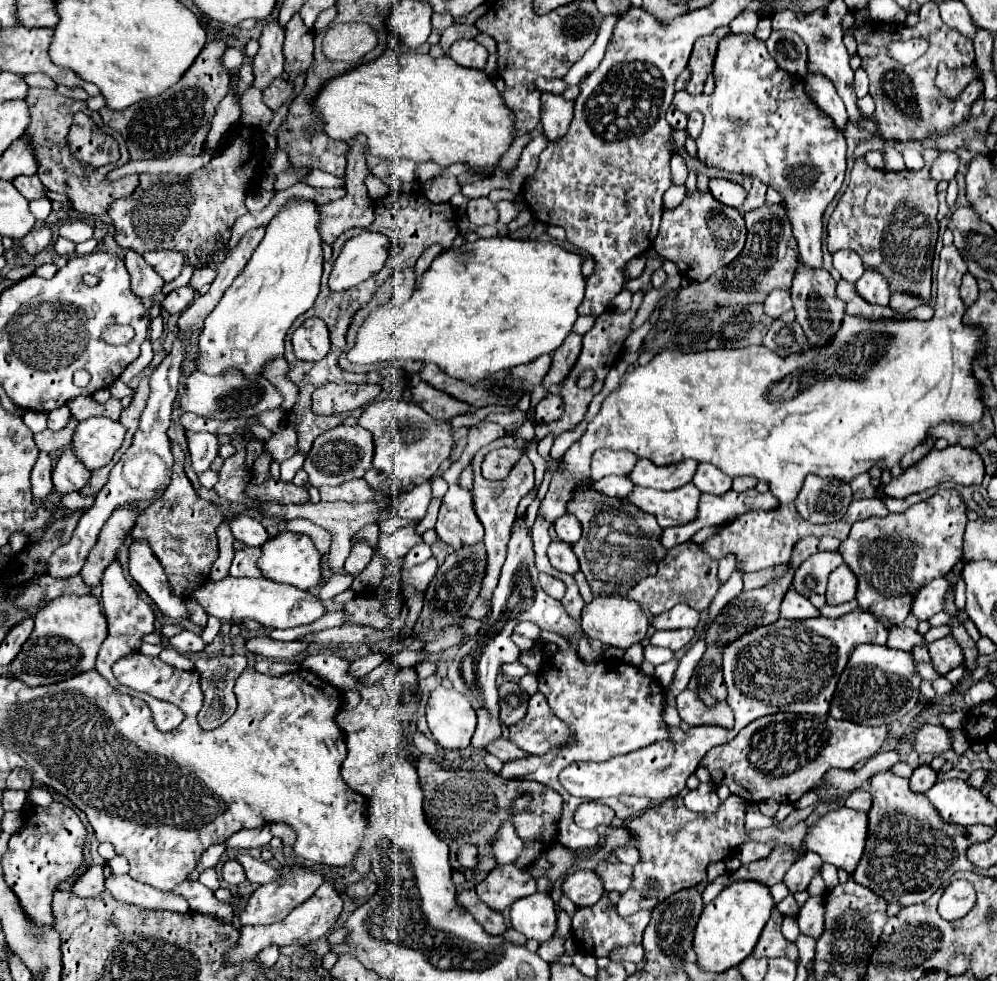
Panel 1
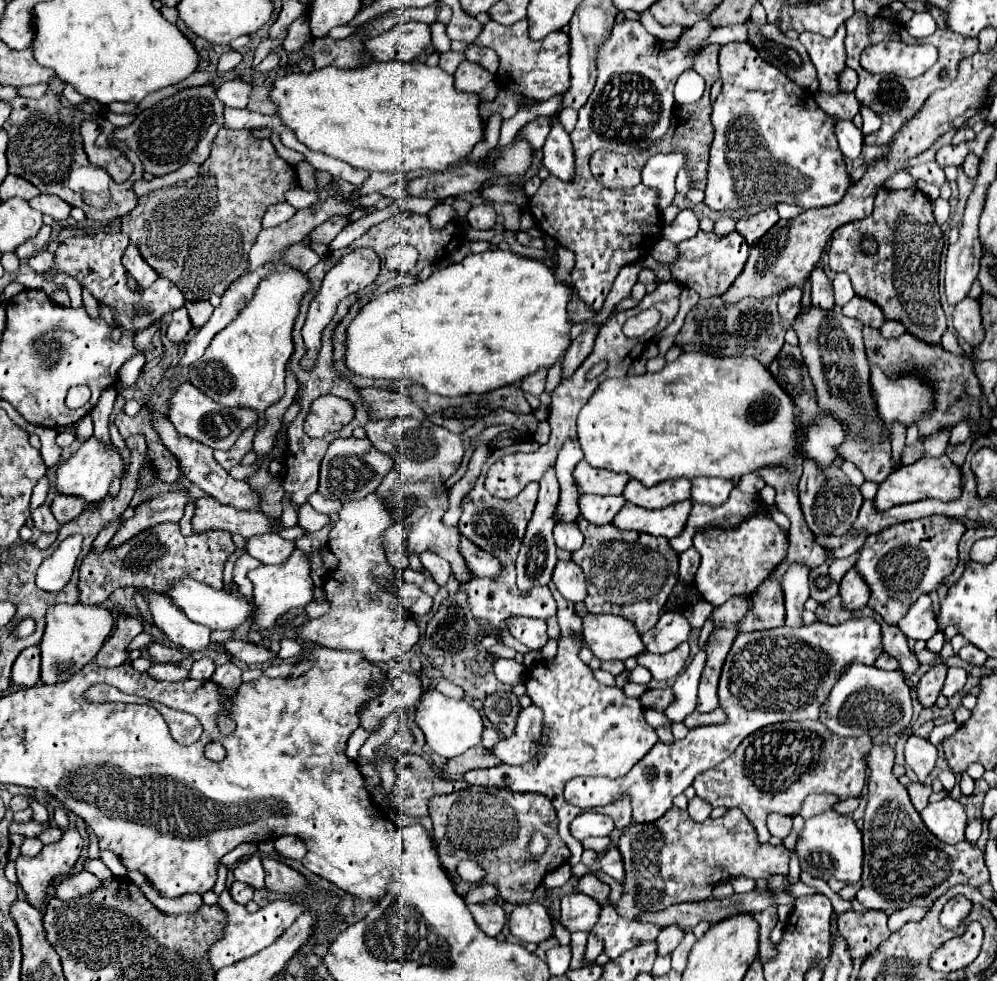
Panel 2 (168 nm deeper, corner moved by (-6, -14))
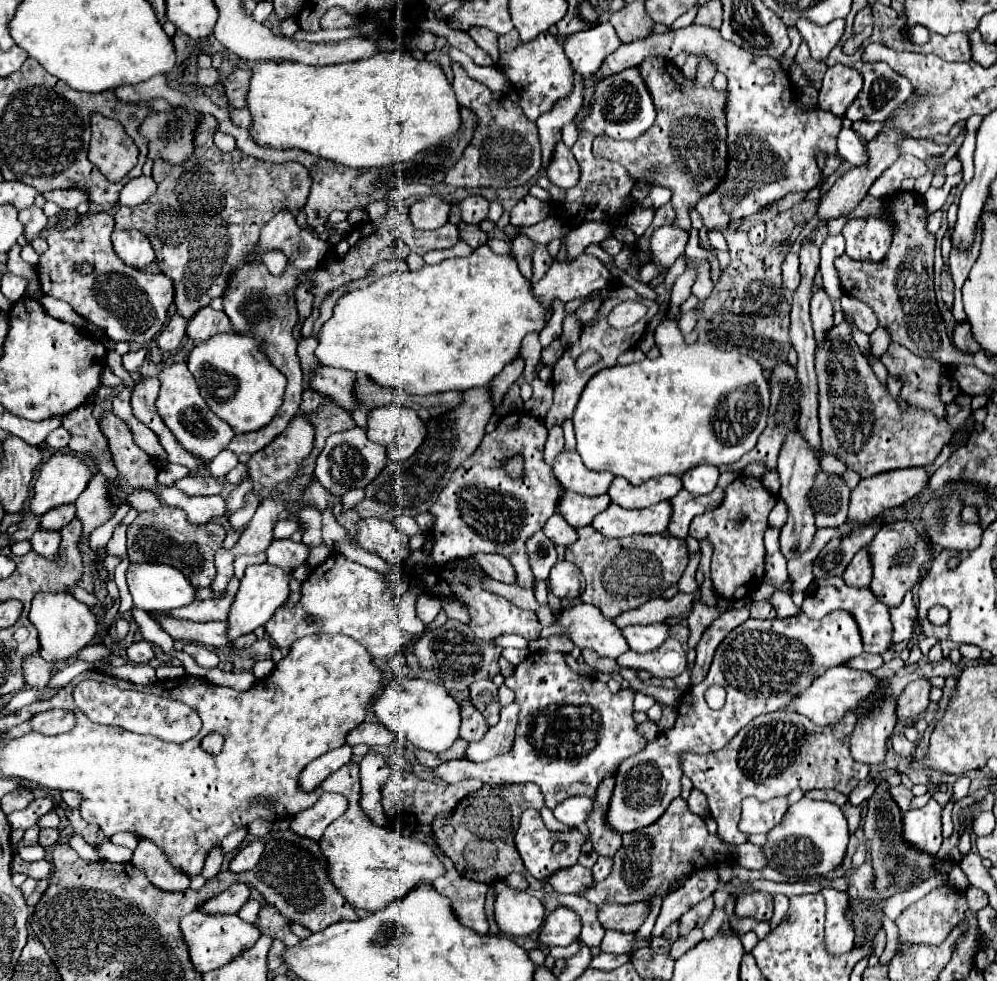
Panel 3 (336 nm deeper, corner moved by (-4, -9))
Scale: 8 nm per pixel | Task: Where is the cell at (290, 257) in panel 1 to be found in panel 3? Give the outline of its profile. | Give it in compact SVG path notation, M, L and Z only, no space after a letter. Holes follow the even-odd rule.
M221 333L197 345L189 355L189 371L201 389L209 409L231 425L235 433L249 433L265 427L283 403L285 375L261 353L259 341L239 333Z

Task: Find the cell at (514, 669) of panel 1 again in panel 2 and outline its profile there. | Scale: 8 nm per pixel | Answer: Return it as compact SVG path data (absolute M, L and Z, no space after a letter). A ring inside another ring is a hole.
M497 660L495 662L495 676L497 676L497 680L501 682L501 684L505 684L505 686L517 686L517 684L521 684L523 680L525 680L525 672L527 672L527 666L525 664L519 664L519 662L515 662L515 660Z

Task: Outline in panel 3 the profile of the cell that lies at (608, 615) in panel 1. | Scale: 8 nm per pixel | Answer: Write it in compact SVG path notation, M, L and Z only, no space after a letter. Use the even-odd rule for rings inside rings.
M581 603L581 605L575 605L575 607L563 609L563 611L557 615L555 623L549 625L549 627L543 627L543 631L541 631L541 637L545 637L545 639L555 637L555 635L565 635L565 637L569 637L569 639L575 643L575 647L579 647L579 649L591 649L591 651L595 651L595 653L601 655L601 657L617 659L621 653L629 651L629 645L627 645L627 641L623 639L623 635L621 635L621 631L617 629L617 625L613 625L611 619L603 617L603 613L597 611L595 605L585 605L585 603Z

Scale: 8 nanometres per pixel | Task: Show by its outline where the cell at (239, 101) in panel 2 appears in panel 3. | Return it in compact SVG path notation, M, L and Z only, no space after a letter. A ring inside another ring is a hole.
M213 67L197 71L197 85L215 85L217 81L219 81L219 73Z

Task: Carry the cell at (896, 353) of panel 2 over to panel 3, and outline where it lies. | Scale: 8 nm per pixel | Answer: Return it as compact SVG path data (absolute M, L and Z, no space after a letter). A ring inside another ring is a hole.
M891 343L887 353L881 357L881 363L891 375L901 377L905 381L901 397L907 403L927 409L937 417L945 417L945 403L939 399L939 361L921 359L899 343Z

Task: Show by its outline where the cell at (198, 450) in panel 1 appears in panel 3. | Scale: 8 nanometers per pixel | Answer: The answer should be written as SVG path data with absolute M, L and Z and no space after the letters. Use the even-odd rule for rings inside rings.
M247 261L239 271L235 271L233 279L229 281L229 287L225 289L223 311L231 319L233 329L237 333L245 333L249 337L259 339L261 341L261 349L265 351L269 361L287 377L285 401L281 405L281 409L277 411L275 419L267 427L263 427L261 431L235 435L231 439L231 443L227 445L227 449L231 449L237 455L241 455L241 453L255 453L255 451L261 451L263 447L267 447L279 433L285 431L289 421L299 411L301 393L303 393L303 371L301 371L299 357L297 357L297 341L293 339L291 331L293 331L293 327L295 327L297 319L299 319L293 291L299 285L299 279L301 279L303 273L305 271L295 269L295 267L291 267L287 263L287 267L285 267L285 271L281 275L271 275L267 271L265 263L261 263L261 261Z

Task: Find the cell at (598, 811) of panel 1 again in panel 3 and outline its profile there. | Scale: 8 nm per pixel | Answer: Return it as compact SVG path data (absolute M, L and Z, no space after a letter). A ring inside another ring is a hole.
M569 797L565 801L561 801L555 809L553 815L557 821L561 821L567 827L577 827L579 823L583 823L587 819L587 815L593 809L593 801L589 797Z

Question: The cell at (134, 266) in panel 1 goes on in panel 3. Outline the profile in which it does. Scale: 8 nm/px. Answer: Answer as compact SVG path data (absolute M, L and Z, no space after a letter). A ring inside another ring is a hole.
M115 229L111 239L113 239L115 253L119 255L123 263L137 267L137 269L147 269L147 265L153 263L155 253L145 233L137 229L123 229L123 231Z

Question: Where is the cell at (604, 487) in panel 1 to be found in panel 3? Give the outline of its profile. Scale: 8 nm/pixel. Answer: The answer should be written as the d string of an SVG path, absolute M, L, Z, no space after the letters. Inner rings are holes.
M567 491L563 493L557 505L557 513L561 513L571 527L583 527L583 525L589 525L597 513L605 511L609 503L611 503L609 495L585 497L585 495L575 495Z

